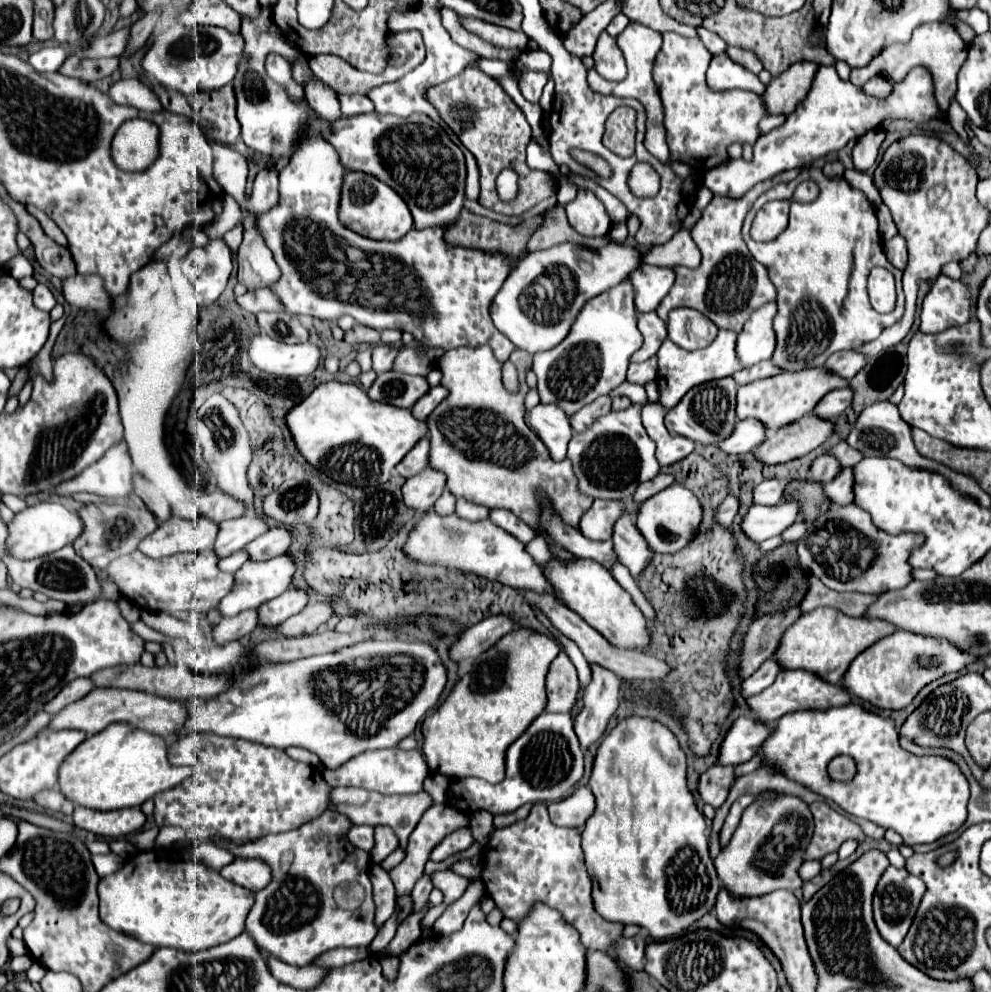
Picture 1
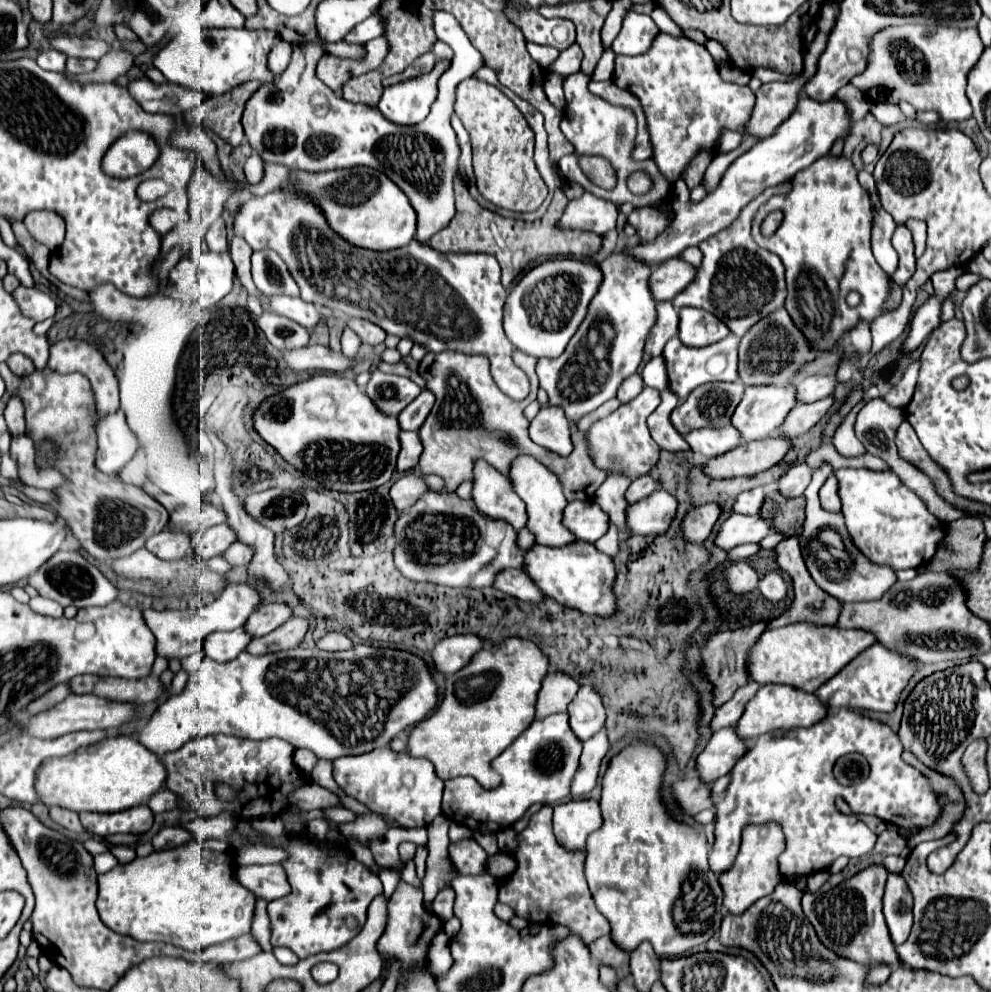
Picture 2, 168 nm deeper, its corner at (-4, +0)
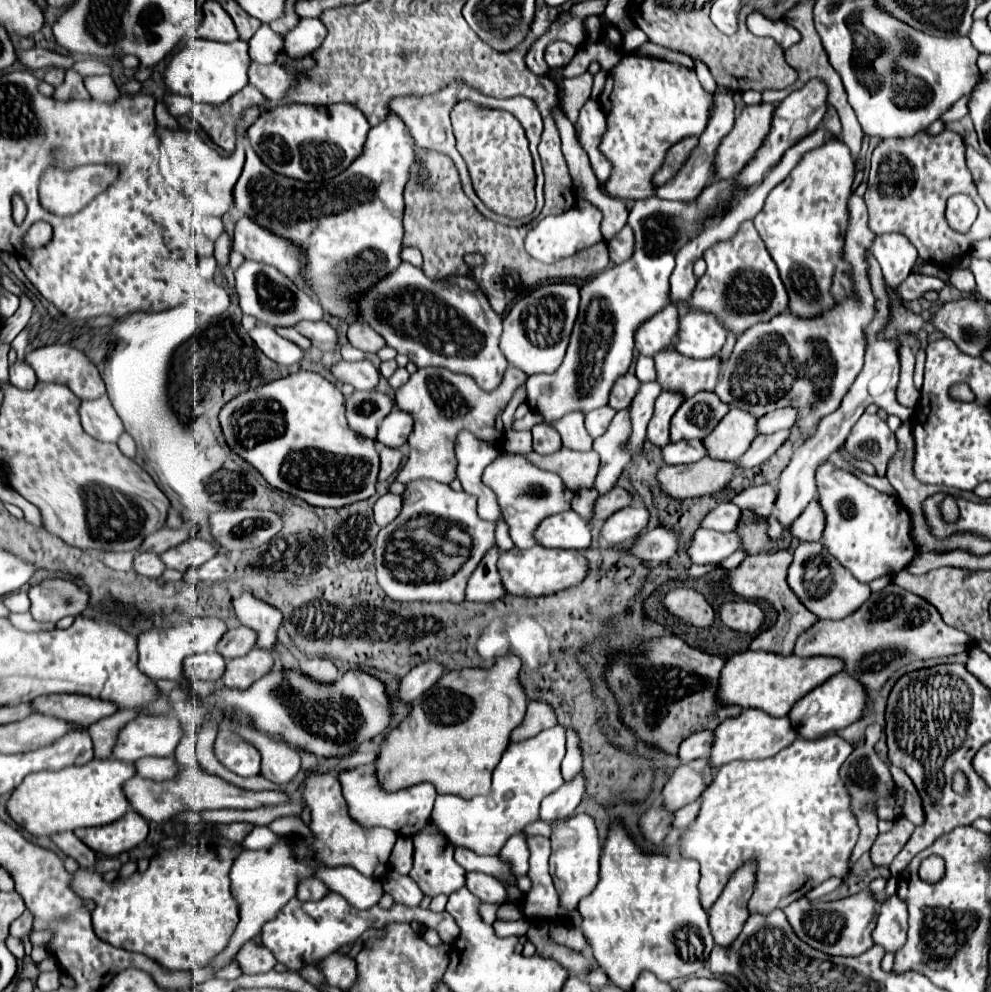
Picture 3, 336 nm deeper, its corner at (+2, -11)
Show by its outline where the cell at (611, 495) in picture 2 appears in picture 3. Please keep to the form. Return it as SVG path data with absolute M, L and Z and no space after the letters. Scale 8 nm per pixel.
M630 408L616 412L606 434L594 440L594 450L600 454L600 472L596 478L596 488L600 494L616 486L618 476L630 462L626 442L630 440Z

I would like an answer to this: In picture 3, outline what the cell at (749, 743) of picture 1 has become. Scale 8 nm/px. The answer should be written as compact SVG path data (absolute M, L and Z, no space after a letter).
M706 758L678 766L662 788L662 806L676 812L682 806L698 800L712 778L712 768L708 766Z

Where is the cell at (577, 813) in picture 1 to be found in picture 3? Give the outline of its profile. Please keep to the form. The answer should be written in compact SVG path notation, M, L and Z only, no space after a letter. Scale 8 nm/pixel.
M576 814L568 820L560 820L556 824L552 824L552 856L550 856L550 874L552 874L552 880L554 880L554 886L558 890L558 896L560 896L560 906L568 912L576 910L578 902L588 896L600 876L598 876L598 870L600 870L600 852L602 852L602 846L600 846L600 838L598 838L598 832L596 832L596 826L594 826L594 820L588 816L588 814Z

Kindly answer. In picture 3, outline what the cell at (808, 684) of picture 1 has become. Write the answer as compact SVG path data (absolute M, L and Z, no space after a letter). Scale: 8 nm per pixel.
M744 710L738 718L728 718L714 730L714 744L708 756L710 768L720 768L734 760L762 760L778 754L782 748L790 746L798 738L794 726L790 720L784 718L772 718L764 714L762 710Z

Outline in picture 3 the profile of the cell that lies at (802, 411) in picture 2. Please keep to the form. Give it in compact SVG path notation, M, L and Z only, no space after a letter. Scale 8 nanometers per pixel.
M776 432L770 436L756 436L754 442L750 444L750 450L746 450L746 454L742 454L742 458L738 458L734 462L734 466L738 466L740 470L748 470L752 466L762 464L770 454L774 454L778 450L778 446L788 438L788 432Z

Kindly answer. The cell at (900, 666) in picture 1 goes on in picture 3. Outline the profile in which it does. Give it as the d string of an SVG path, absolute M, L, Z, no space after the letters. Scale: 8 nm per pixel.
M834 674L832 678L828 678L824 684L820 684L818 688L810 690L804 698L800 698L792 710L788 712L790 722L794 722L794 726L798 726L798 736L804 740L814 740L826 734L832 734L840 728L850 726L852 722L860 720L864 716L866 710L866 692L864 686L850 678L848 674Z

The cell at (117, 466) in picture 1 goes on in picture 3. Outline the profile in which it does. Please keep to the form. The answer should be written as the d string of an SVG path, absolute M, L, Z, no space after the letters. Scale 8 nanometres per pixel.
M102 394L102 398L96 398L92 402L82 400L78 414L80 414L82 428L96 440L116 442L124 432L122 420L114 412L106 394Z

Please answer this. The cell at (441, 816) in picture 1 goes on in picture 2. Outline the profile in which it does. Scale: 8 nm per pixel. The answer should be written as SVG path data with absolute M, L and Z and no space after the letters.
M404 881L398 883L394 895L388 901L388 923L386 923L386 931L380 937L378 943L378 951L382 955L382 959L390 959L390 957L398 957L402 959L402 971L410 967L410 963L426 961L426 953L430 947L430 941L434 939L434 935L442 929L442 923L436 915L428 913L424 909L422 903L422 889L420 887L412 887Z

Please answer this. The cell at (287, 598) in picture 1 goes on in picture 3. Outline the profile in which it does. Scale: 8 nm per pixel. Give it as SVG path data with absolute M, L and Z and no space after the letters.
M246 626L230 628L216 646L216 652L224 658L238 658L248 654L256 644L256 632Z

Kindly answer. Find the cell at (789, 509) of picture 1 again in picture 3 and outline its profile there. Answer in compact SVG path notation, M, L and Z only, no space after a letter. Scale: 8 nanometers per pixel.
M698 528L686 552L692 564L714 564L736 552L738 546L740 546L740 538L736 532L722 534L716 530Z

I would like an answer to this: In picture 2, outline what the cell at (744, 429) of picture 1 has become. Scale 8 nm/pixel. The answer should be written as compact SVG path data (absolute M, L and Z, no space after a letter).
M732 425L722 429L696 429L686 435L686 441L692 451L712 459L716 455L724 455L724 451L732 451L732 447L738 447L740 431L736 431Z

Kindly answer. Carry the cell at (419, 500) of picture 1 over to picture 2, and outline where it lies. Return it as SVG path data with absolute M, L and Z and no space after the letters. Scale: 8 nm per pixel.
M408 473L404 477L400 477L392 489L390 489L390 497L394 501L394 507L398 511L406 511L408 507L412 507L412 503L416 503L416 499L420 499L420 495L424 495L424 491L428 491L430 487L426 485L426 481L416 475L416 473Z

